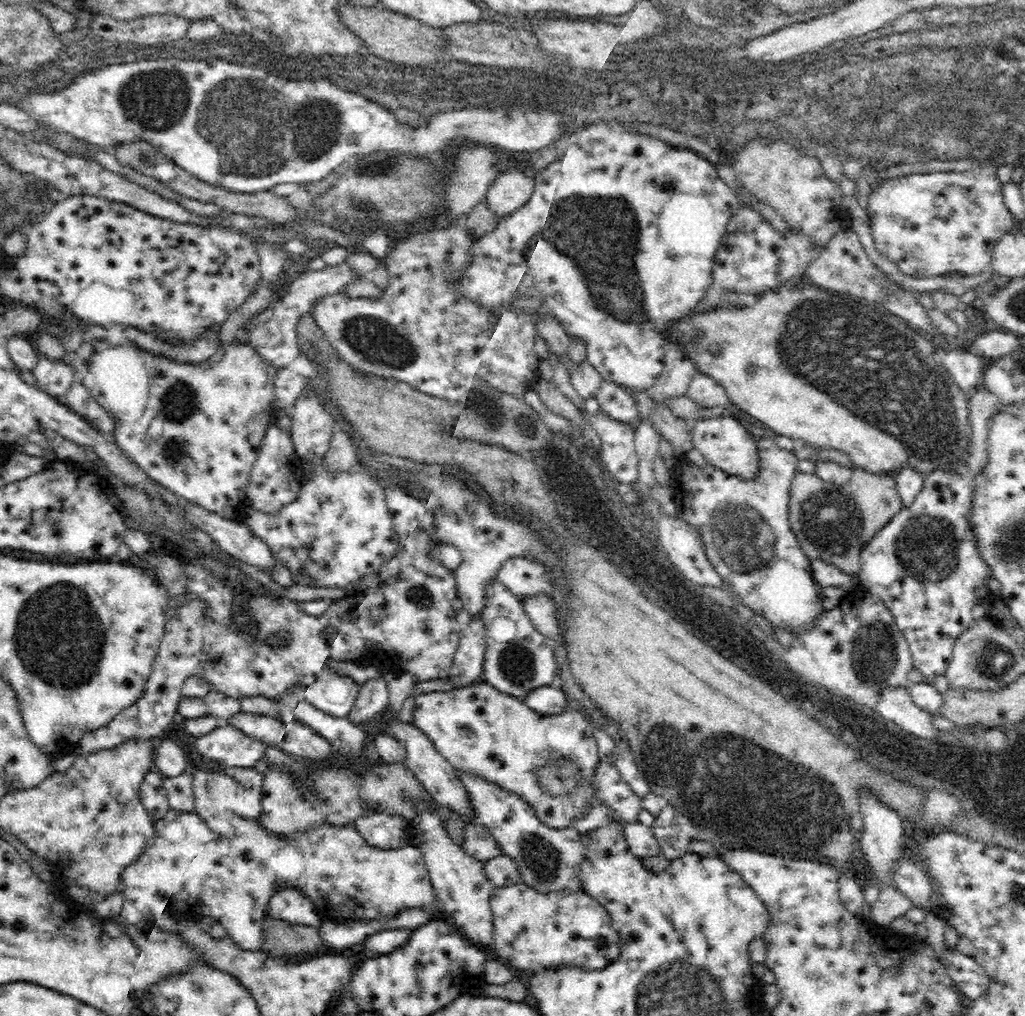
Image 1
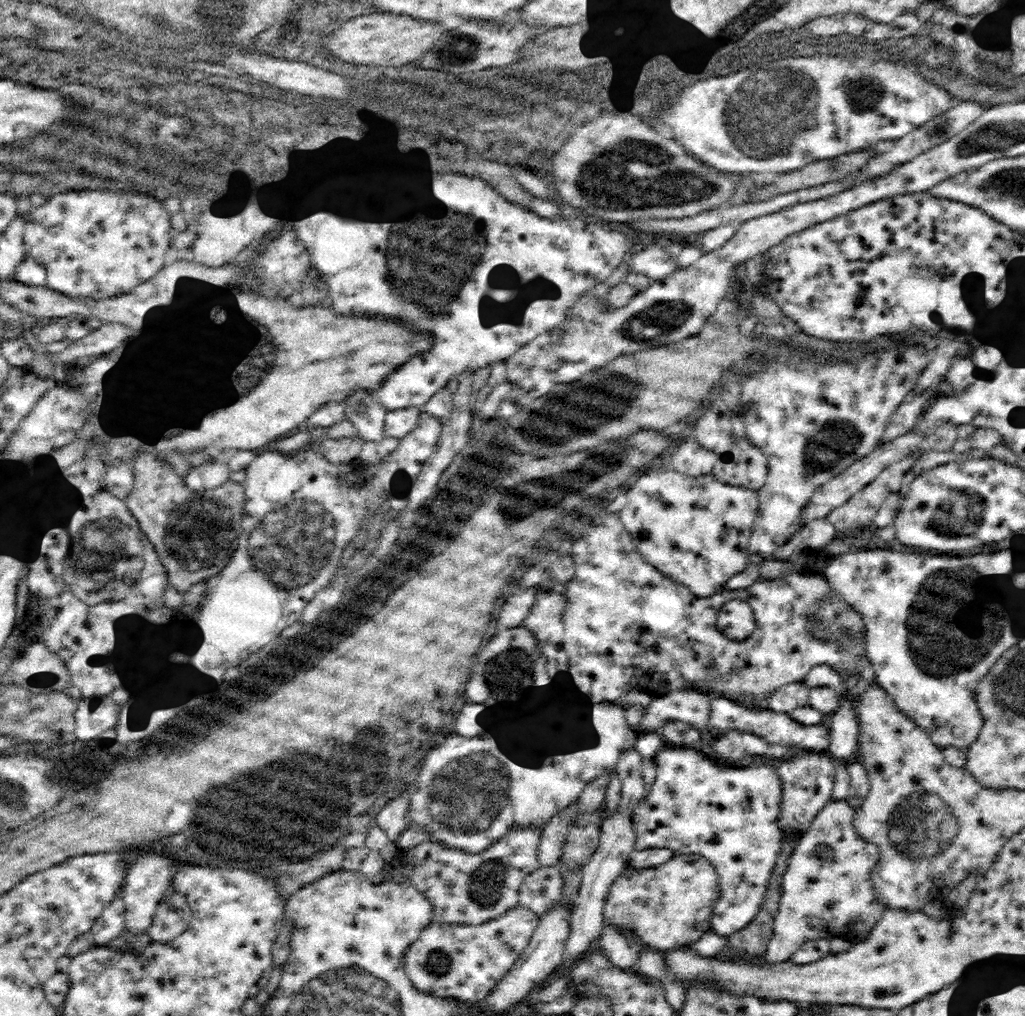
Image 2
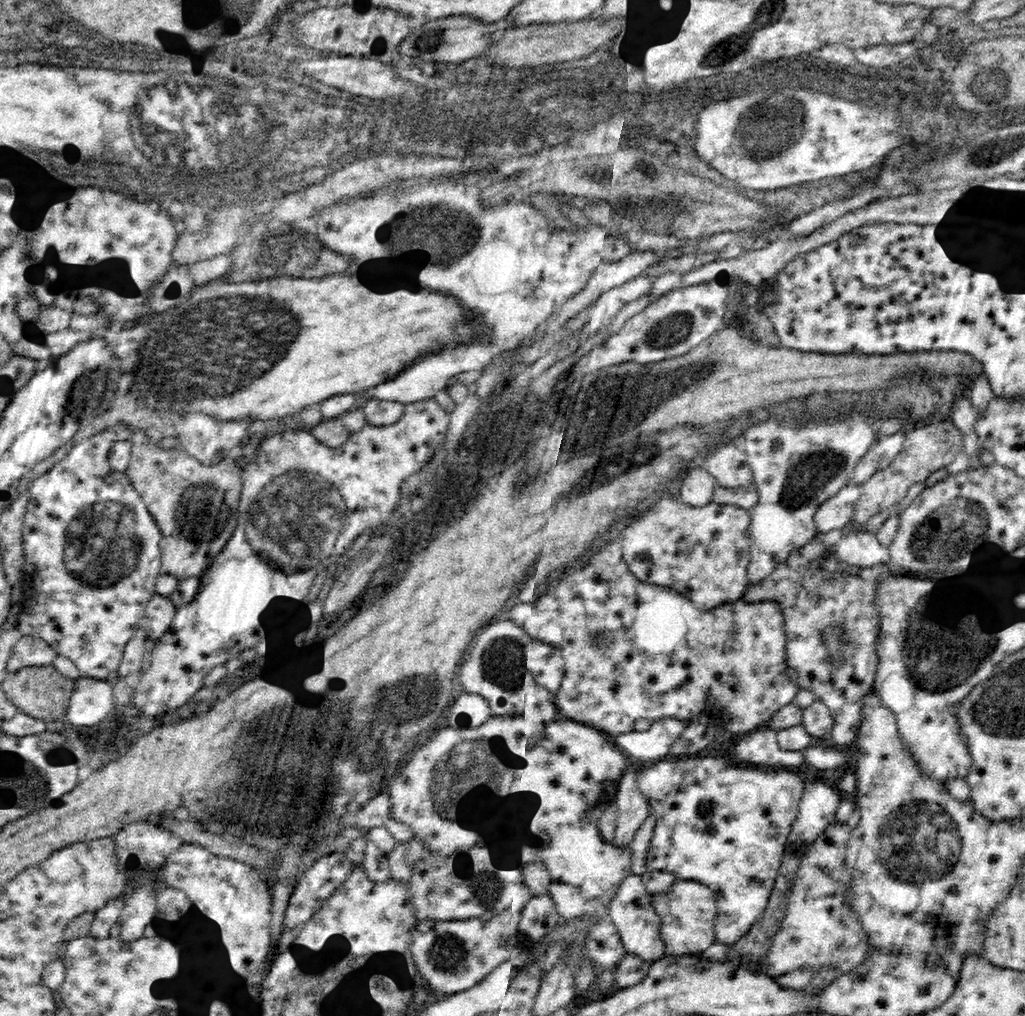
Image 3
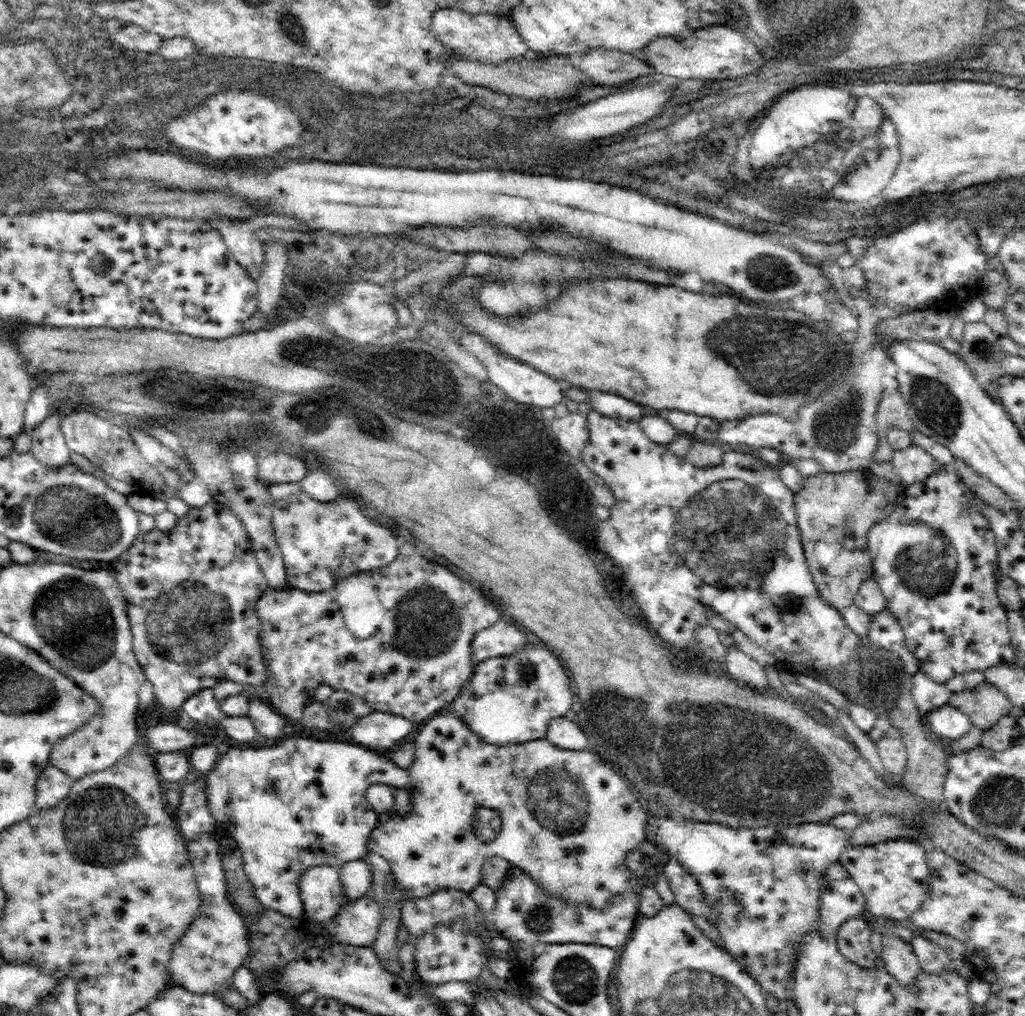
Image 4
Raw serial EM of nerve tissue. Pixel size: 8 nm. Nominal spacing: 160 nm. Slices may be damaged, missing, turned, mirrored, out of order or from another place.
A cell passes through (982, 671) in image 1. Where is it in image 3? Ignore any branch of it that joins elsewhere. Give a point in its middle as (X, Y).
(27, 651)

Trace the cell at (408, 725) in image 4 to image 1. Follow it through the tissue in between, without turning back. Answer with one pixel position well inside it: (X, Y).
(335, 694)

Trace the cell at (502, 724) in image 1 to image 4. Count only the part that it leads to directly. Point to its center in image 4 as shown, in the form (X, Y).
(569, 821)

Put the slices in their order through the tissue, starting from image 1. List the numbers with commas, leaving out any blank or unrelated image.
1, 2, 3, 4

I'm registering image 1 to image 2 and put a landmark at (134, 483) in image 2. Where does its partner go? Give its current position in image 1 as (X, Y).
(897, 469)

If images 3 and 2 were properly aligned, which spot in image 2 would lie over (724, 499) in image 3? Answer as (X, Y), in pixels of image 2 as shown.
(726, 482)

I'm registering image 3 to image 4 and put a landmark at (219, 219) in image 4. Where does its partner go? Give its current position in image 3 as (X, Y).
(803, 236)

